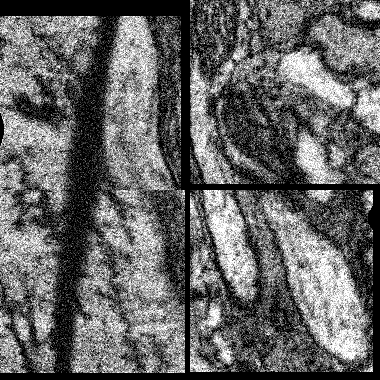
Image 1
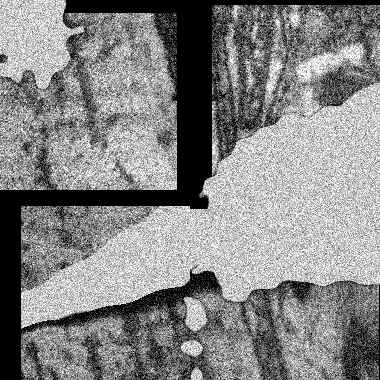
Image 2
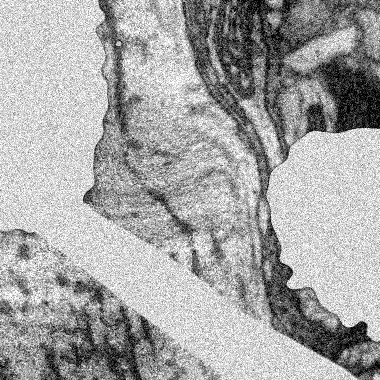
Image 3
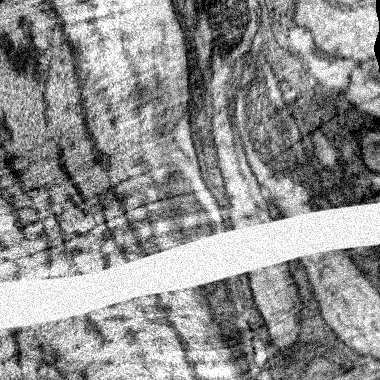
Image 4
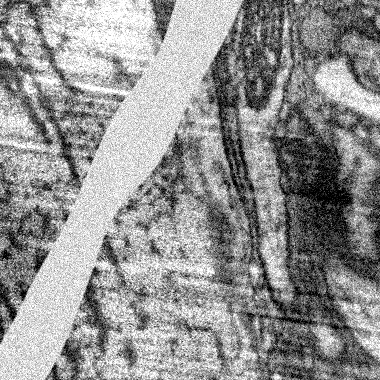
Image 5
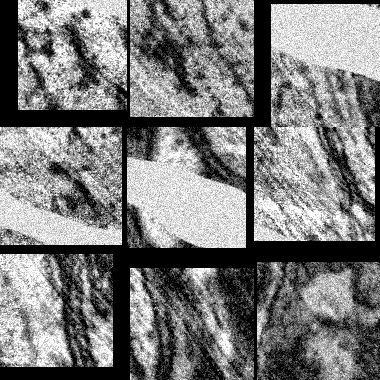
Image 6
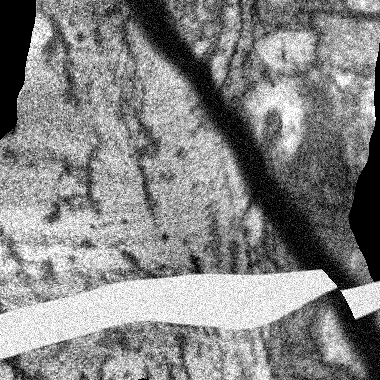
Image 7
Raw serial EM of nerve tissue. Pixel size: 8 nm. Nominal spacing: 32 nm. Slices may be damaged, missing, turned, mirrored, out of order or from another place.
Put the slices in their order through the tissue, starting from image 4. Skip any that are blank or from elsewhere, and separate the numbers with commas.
4, 1, 5, 6, 7, 3, 2

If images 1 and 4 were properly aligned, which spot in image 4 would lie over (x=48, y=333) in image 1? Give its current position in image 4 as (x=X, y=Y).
(x=35, y=367)

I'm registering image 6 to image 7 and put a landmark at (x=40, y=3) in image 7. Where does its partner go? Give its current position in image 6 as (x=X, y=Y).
(x=151, y=9)

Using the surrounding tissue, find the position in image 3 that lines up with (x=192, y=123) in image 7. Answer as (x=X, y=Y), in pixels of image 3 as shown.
(x=174, y=138)

